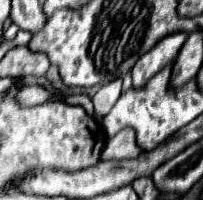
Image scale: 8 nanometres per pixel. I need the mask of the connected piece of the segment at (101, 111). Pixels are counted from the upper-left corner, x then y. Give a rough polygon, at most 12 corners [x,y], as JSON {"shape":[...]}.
{"shape":[[122,79],[92,97],[96,117],[108,115],[122,93]]}

